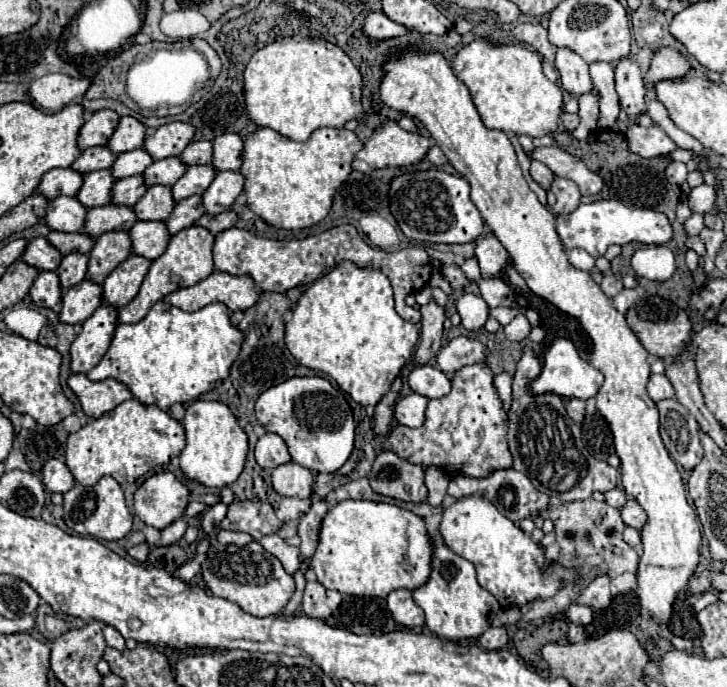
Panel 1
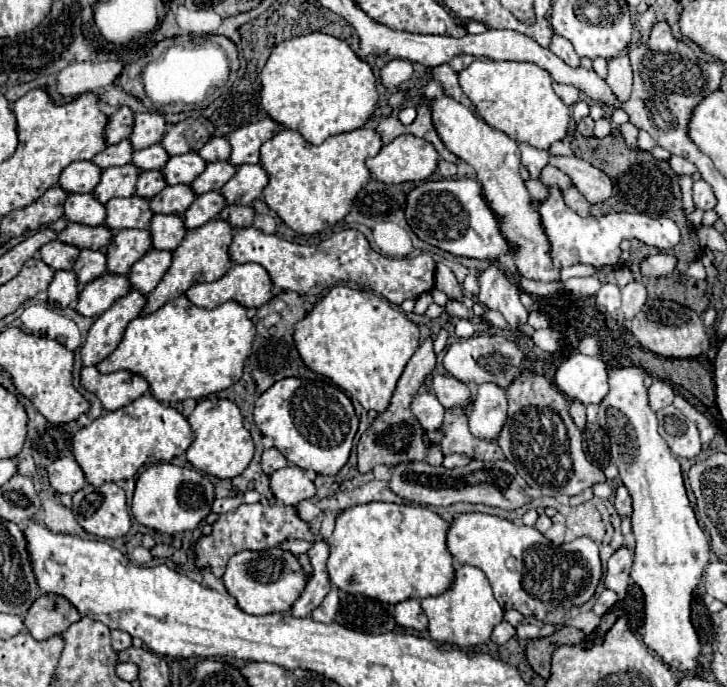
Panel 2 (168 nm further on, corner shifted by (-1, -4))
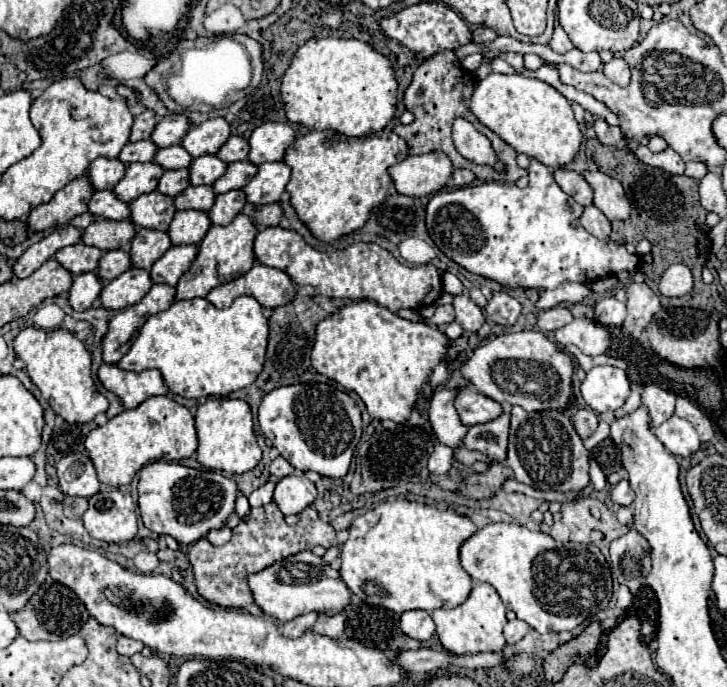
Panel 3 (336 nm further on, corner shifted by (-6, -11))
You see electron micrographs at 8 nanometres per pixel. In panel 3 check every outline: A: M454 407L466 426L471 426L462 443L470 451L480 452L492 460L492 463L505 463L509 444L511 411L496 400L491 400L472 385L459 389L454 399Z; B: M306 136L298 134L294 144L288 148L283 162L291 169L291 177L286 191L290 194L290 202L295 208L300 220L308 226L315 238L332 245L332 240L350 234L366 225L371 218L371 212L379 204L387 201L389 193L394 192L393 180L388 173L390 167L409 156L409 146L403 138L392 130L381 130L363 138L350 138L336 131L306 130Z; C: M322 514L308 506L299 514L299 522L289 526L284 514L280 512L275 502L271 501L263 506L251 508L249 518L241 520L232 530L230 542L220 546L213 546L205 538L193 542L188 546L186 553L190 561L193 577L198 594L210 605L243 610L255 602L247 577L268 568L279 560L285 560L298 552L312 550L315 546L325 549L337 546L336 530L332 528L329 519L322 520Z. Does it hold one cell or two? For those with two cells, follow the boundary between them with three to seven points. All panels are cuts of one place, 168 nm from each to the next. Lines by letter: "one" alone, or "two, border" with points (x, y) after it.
A: two, border (507, 409), (491, 420), (471, 426)
B: one
C: one

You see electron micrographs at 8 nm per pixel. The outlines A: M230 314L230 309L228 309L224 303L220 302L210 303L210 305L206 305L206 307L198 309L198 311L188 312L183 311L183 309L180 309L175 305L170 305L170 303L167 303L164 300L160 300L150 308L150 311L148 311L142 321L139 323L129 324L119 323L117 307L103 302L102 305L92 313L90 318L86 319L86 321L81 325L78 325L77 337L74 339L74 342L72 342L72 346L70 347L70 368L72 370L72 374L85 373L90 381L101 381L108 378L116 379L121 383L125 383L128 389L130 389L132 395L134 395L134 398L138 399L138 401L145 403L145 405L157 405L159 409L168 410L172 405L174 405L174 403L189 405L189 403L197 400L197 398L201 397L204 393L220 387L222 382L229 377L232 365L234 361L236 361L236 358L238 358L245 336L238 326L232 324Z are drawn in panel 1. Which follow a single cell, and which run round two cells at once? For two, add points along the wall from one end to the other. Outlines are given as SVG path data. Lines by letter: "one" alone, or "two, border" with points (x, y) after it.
A: two, border (119, 323), (114, 329), (109, 347), (100, 360), (86, 373)

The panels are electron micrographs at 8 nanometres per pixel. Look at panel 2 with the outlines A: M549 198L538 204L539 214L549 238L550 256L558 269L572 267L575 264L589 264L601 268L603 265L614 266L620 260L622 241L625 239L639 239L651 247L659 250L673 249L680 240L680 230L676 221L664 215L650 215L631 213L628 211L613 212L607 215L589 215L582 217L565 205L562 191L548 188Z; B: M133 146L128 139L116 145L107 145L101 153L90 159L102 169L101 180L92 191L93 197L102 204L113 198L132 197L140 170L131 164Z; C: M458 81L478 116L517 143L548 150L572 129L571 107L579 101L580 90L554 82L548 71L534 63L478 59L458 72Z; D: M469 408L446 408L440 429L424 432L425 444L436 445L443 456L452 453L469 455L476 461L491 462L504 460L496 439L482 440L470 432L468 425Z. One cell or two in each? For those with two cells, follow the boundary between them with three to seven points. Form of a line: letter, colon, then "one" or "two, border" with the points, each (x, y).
A: one
B: two, border (130, 163), (120, 166), (108, 166), (102, 170)
C: two, border (553, 81), (551, 85), (554, 92), (570, 107)
D: one

